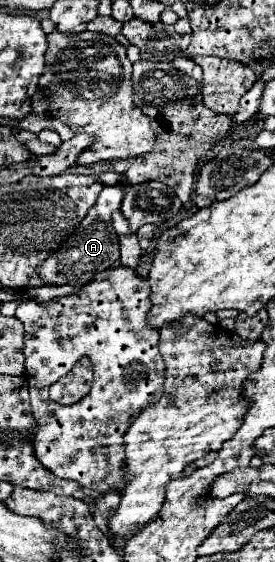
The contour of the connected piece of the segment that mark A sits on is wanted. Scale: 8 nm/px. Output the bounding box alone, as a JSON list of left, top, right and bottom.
[37,185,125,287]

